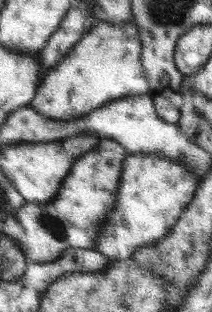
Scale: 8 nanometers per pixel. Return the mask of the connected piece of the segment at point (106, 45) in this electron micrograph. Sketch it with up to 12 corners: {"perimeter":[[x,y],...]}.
{"perimeter":[[100,21],[45,73],[29,106],[81,119],[150,95],[139,27]]}

